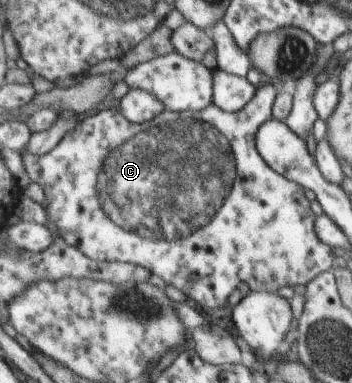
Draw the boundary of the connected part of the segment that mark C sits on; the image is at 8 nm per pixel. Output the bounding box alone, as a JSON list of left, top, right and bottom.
[20,81,332,309]

